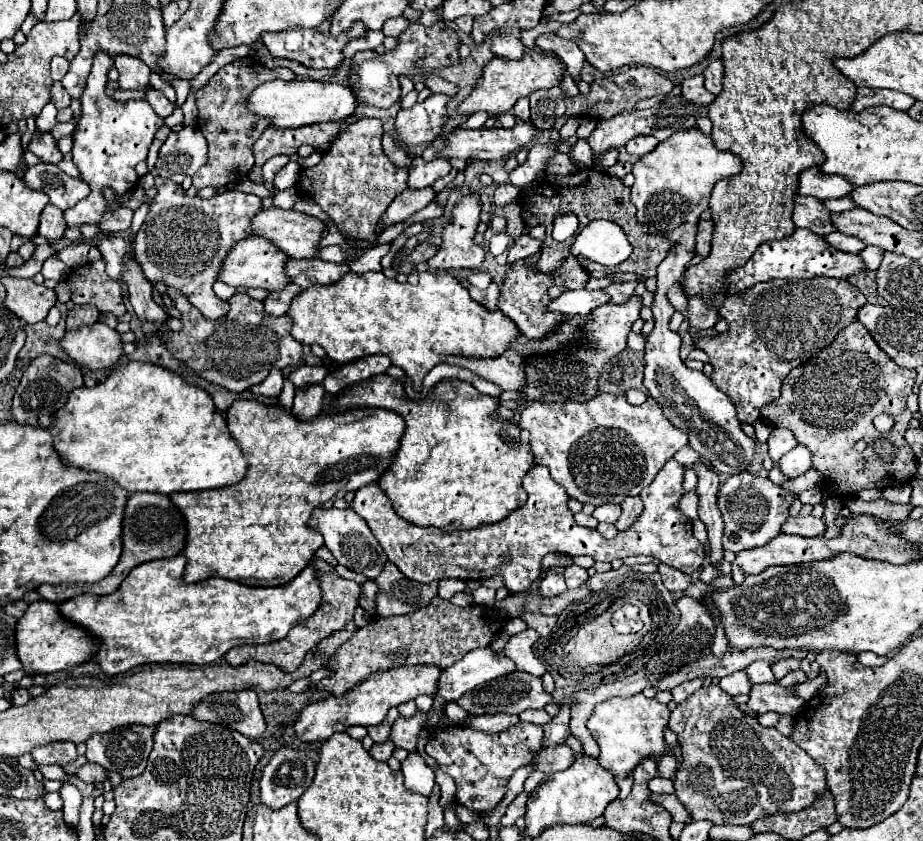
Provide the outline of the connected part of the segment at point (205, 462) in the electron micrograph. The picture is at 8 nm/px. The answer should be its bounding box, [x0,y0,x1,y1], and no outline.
[48,362,246,494]

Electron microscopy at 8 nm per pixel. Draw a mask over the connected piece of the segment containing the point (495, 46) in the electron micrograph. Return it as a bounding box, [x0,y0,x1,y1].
[492,34,526,60]

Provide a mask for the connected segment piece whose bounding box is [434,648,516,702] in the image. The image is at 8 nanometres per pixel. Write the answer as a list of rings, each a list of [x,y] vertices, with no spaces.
[[[480,648],[468,652],[462,660],[442,670],[438,678],[438,690],[434,698],[444,698],[448,702],[458,700],[464,692],[472,690],[474,686],[480,686],[492,678],[510,674],[516,666],[510,658],[494,658],[492,648]]]

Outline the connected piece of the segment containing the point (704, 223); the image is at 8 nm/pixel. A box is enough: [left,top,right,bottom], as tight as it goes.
[696,220,714,258]

